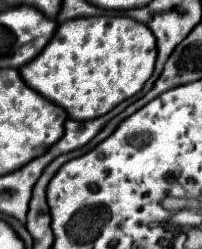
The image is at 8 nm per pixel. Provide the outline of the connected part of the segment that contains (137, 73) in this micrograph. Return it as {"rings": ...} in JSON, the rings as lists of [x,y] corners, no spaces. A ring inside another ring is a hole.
{"rings":[[[92,16],[62,22],[52,42],[48,42],[48,46],[32,62],[28,62],[28,66],[22,66],[20,74],[32,90],[64,108],[72,120],[92,120],[110,112],[122,100],[140,92],[144,82],[154,72],[154,62],[156,38],[148,30],[148,26],[128,16]]]}

